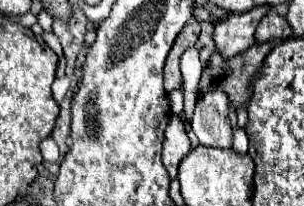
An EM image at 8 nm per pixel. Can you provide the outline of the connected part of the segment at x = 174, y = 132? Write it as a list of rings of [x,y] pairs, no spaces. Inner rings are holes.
[[[172,117],[166,131],[164,131],[164,151],[162,151],[162,163],[170,175],[170,179],[176,177],[180,159],[190,151],[188,135],[180,123],[178,117]]]

